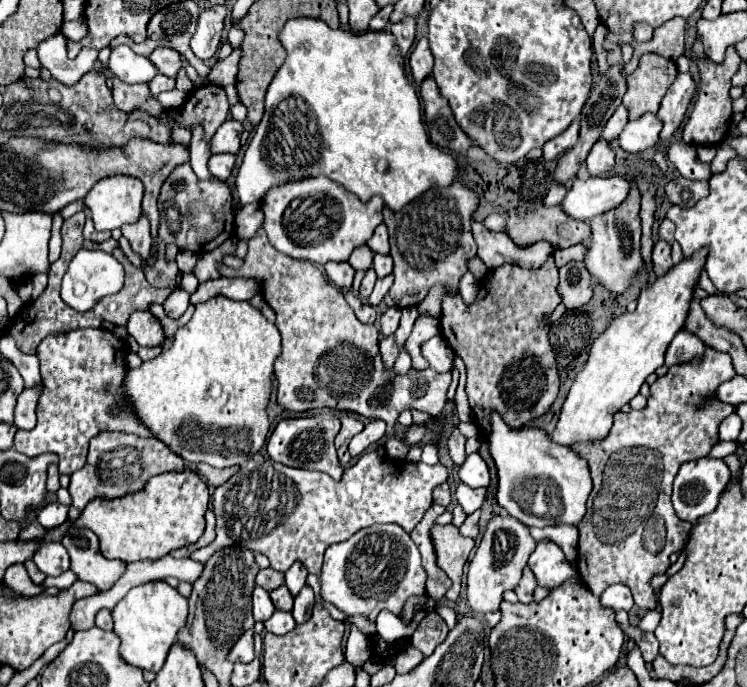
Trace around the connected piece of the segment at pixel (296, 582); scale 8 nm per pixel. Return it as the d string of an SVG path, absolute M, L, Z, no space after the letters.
M294 562L294 564L286 570L286 580L284 580L284 584L286 584L286 588L292 592L292 596L296 596L296 594L302 590L302 586L306 584L306 576L308 576L308 570L306 570L300 562Z

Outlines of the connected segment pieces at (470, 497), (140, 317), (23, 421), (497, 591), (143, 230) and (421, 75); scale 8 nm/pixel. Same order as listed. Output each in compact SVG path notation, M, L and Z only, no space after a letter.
M458 484L456 486L456 492L454 492L454 498L456 502L462 506L462 510L466 514L472 514L474 510L478 510L484 502L484 496L486 496L486 488L468 488L466 484Z
M148 310L146 312L134 312L126 324L128 334L140 344L140 346L158 346L164 342L164 332L158 322Z
M42 381L34 388L25 388L17 398L14 410L14 426L20 430L31 430L36 426L36 408L42 393Z
M492 516L482 542L470 562L468 568L468 604L474 612L486 614L486 612L496 612L502 602L502 594L506 590L512 590L520 576L522 570L528 562L528 556L534 552L536 540L530 536L528 526L518 522L512 516Z
M144 214L140 216L138 222L128 224L128 226L122 226L122 236L128 238L132 250L138 252L142 258L146 258L150 254L150 244L152 244L152 238L150 238L150 222L148 222L148 218Z
M420 38L420 42L416 44L414 52L410 54L410 70L412 70L412 76L414 80L420 84L428 74L432 74L432 64L434 64L434 58L432 58L432 52L428 48L428 38Z

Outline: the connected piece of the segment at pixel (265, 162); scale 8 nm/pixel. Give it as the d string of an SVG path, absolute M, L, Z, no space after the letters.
M294 18L288 20L280 32L280 44L286 50L286 64L280 66L280 70L276 72L268 92L266 92L266 112L264 118L260 120L260 124L256 126L254 138L244 154L244 160L238 168L238 178L236 178L236 192L238 192L238 208L246 206L246 204L258 204L264 194L276 186L276 184L284 184L288 180L300 180L300 178L308 178L308 176L316 176L316 174L324 174L326 178L342 184L348 192L356 194L360 200L370 200L374 194L380 194L386 202L388 208L392 210L400 210L404 208L408 202L412 202L414 198L418 198L420 194L424 194L430 186L450 186L452 180L458 178L458 166L454 162L452 156L440 152L426 136L422 118L420 118L420 100L416 96L414 86L408 82L406 72L404 72L404 56L400 54L396 40L392 36L392 32L348 32L342 28L330 28L324 20L320 18Z

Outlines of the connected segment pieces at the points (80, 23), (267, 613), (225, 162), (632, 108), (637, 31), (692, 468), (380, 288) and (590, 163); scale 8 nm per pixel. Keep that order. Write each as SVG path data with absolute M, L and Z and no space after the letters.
M80 18L80 20L76 20L76 22L64 22L64 24L62 24L62 32L64 32L64 36L68 36L70 40L82 40L82 38L86 36L88 28L86 28L84 18Z
M260 586L254 588L252 592L252 612L254 612L254 620L260 620L260 622L266 622L272 614L274 614L274 604L268 596L268 592Z
M212 154L208 160L208 170L212 176L226 180L234 168L236 156L234 154Z
M644 54L638 68L626 76L628 90L622 98L630 120L636 120L644 112L658 112L658 104L666 94L668 86L676 78L676 64L658 54Z
M636 23L633 35L638 42L645 42L651 39L654 29L646 23Z
M700 458L700 460L692 460L692 462L684 462L674 478L674 486L672 486L672 506L676 510L676 516L690 522L690 524L698 524L698 520L706 514L710 514L716 506L718 500L722 496L722 492L726 490L730 482L730 470L724 464L724 460L714 460L714 458Z
M384 276L384 278L378 278L376 280L376 284L374 284L374 290L372 290L372 294L368 296L368 302L372 304L372 306L378 306L378 302L388 294L388 290L390 290L390 286L392 286L392 282L394 282L394 278L392 276Z
M600 138L592 146L592 150L590 150L588 158L586 158L586 166L588 166L590 176L606 176L612 170L612 166L614 166L614 152L612 152L610 144L604 138Z

